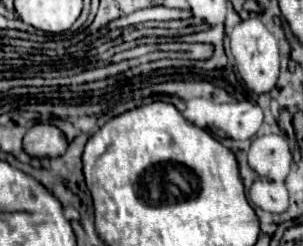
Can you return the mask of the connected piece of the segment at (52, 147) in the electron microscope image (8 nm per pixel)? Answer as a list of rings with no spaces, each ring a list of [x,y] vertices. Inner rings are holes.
[[[34,124],[24,136],[24,150],[36,158],[56,158],[68,148],[64,134],[52,124]]]

